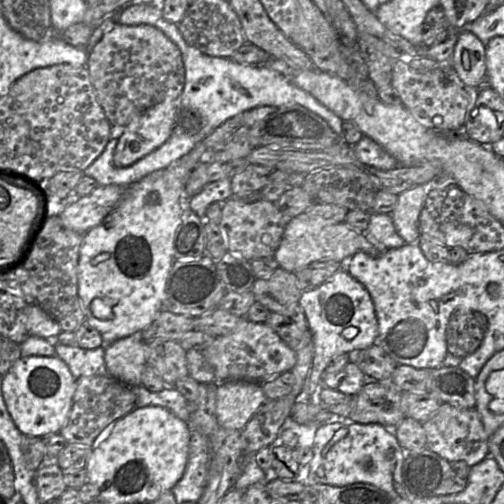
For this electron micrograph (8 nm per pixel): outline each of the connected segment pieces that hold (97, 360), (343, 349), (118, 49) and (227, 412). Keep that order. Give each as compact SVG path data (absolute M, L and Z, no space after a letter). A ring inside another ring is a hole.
M58 342L55 344L55 355L66 363L76 380L82 376L109 375L104 354L104 346L95 349L83 349Z
M347 270L337 271L329 280L312 291L303 291L299 304L312 333L314 357L296 402L317 402L325 368L334 356L365 350L376 344L378 319L373 299L366 287Z
M117 21L109 24L99 41L89 49L86 68L98 102L115 131L123 129L138 115L161 102L179 101L185 83L180 49L161 30L148 24L131 26Z
M245 380L218 383L217 421L223 428L242 430L266 401L262 383Z

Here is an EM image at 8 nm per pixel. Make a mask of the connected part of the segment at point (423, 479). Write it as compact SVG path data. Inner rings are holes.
M426 447L420 451L411 451L405 454L402 478L409 492L420 498L459 493L466 488L468 483L467 479L459 477L453 471L447 460Z

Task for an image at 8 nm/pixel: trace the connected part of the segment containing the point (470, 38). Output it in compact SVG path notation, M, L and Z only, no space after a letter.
M463 31L448 63L461 83L475 88L487 73L486 47L475 34Z

